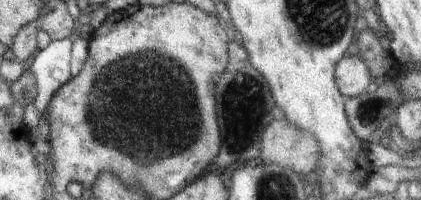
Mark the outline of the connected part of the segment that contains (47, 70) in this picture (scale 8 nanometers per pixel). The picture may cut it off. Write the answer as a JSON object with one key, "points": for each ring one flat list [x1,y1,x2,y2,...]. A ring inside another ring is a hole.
{"points":[[69,39,51,40,44,49,37,50,33,65,30,65,29,69,36,77,36,99,33,103,40,115,47,111,54,93,72,79,69,70,71,44]]}

